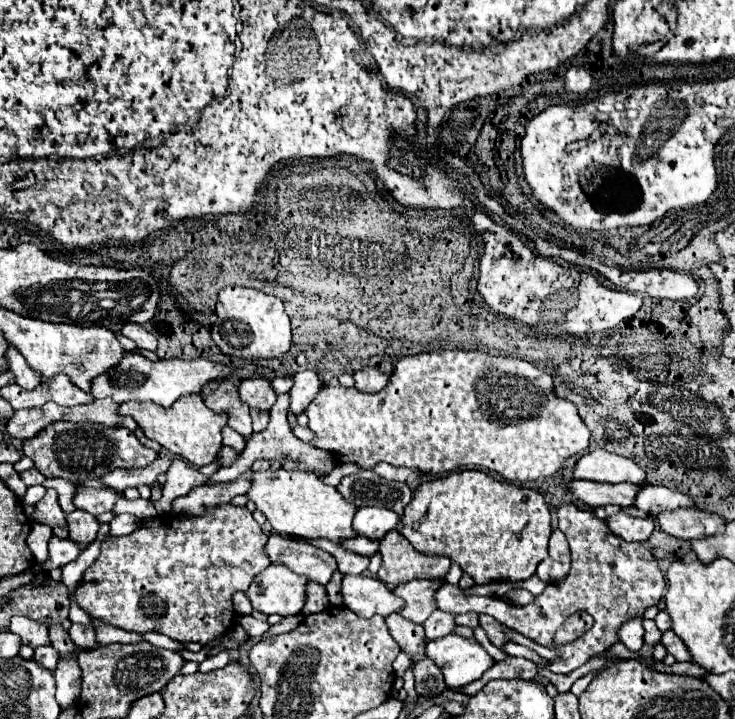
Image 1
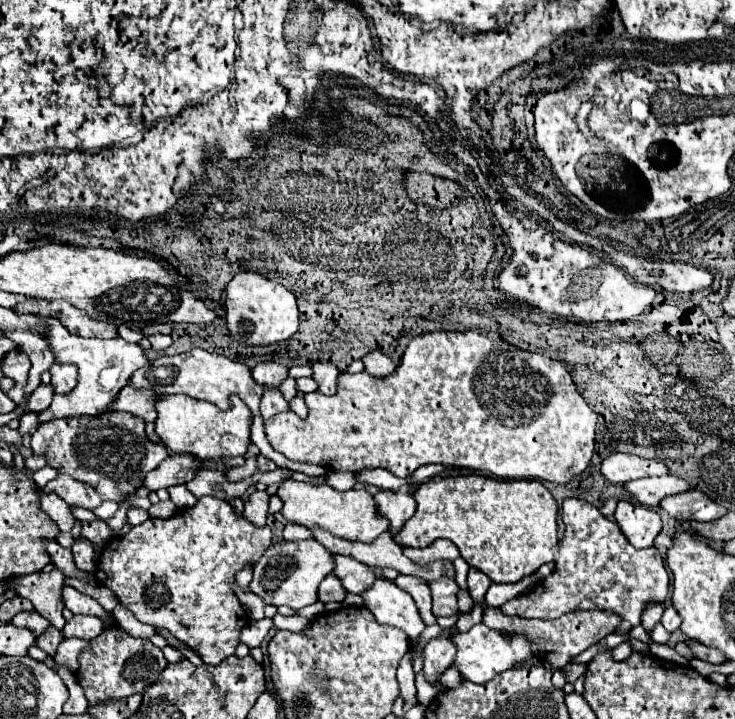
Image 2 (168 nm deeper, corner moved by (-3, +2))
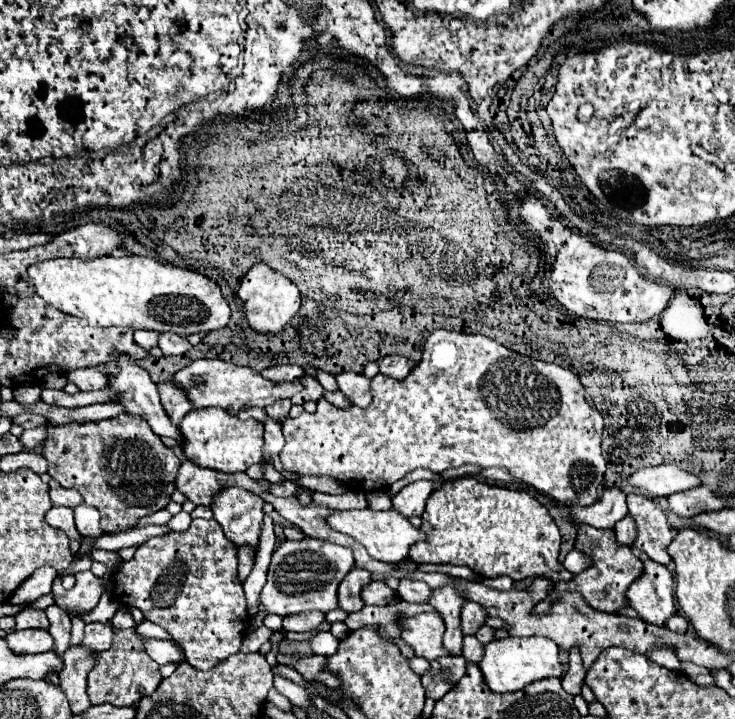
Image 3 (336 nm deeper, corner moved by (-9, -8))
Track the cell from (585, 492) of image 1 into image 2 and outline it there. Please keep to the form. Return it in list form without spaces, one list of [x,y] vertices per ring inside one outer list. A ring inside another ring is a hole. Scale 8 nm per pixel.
[[[658,476],[658,478],[642,478],[634,482],[624,484],[626,492],[642,506],[658,506],[664,496],[680,494],[684,490],[690,490],[690,486],[676,476]]]

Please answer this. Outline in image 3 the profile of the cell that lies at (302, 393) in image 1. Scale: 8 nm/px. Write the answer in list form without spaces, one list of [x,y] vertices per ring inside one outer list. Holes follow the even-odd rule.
[[[344,372],[336,376],[340,392],[344,392],[356,406],[368,406],[372,402],[370,394],[370,378],[358,372]]]

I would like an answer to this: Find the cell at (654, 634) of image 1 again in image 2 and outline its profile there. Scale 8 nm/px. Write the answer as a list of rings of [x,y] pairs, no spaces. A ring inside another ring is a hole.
[[[652,604],[652,606],[646,608],[646,612],[642,614],[642,626],[644,626],[646,632],[652,632],[654,630],[654,626],[660,620],[662,612],[664,612],[664,606],[662,604]]]

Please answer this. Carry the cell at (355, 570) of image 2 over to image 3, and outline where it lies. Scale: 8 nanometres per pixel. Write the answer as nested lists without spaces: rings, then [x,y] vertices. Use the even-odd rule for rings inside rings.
[[[374,580],[370,582],[364,590],[362,590],[362,598],[366,604],[374,604],[374,606],[386,606],[390,602],[396,600],[396,592],[392,588],[388,588],[384,582]]]

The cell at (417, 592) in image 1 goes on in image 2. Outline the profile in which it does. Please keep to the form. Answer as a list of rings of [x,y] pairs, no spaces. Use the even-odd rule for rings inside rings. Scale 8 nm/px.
[[[438,578],[434,582],[428,582],[428,586],[432,592],[432,610],[436,616],[458,614],[458,604],[456,604],[458,584],[454,582],[454,578]]]

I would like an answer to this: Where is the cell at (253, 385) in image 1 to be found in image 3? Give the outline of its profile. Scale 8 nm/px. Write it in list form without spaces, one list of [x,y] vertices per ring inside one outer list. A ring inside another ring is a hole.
[[[280,364],[280,366],[272,366],[272,368],[262,370],[262,374],[272,382],[294,382],[304,374],[304,370],[296,364]]]

